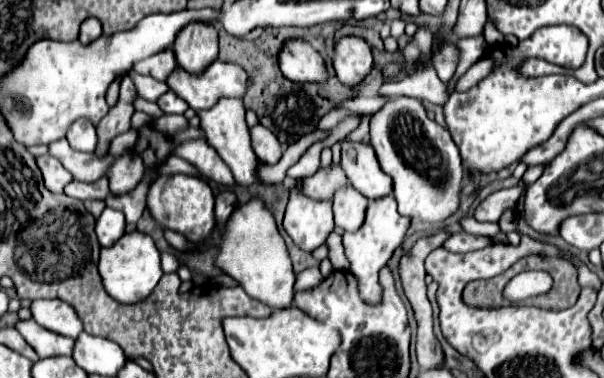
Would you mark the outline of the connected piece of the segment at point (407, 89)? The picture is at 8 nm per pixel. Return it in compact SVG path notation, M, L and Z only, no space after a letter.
M430 65L424 71L408 75L406 79L384 83L378 89L378 95L382 95L382 97L408 95L408 97L418 97L418 99L434 103L434 105L444 105L448 99L448 87L438 79L434 65Z

